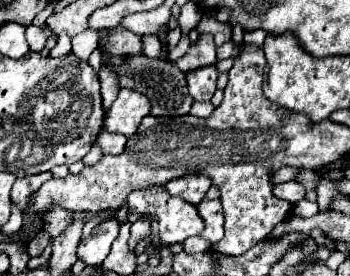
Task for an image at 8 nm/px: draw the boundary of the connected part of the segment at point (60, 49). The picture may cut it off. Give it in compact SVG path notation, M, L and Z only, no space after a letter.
M59 34L59 42L55 44L55 48L49 52L51 58L61 58L65 54L71 52L71 38L67 34Z

